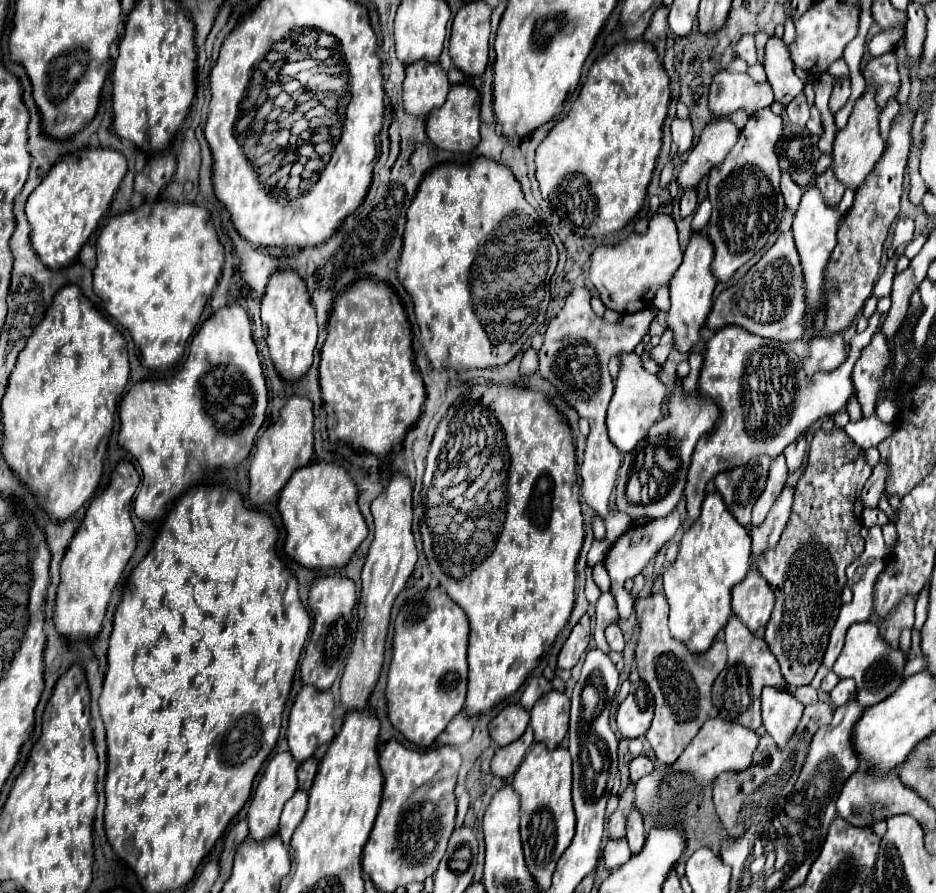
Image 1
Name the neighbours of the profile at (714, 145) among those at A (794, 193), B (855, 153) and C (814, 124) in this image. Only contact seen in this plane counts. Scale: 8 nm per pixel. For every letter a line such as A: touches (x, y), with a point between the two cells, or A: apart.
A: apart
B: apart
C: apart

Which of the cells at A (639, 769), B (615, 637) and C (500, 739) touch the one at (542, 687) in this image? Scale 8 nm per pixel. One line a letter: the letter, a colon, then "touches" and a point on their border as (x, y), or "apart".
A: apart
B: apart
C: touches (523, 707)

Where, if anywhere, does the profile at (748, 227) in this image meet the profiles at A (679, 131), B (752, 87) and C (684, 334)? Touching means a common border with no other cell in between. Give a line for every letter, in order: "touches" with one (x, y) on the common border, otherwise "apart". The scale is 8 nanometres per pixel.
A: apart
B: touches (758, 108)
C: touches (712, 255)

